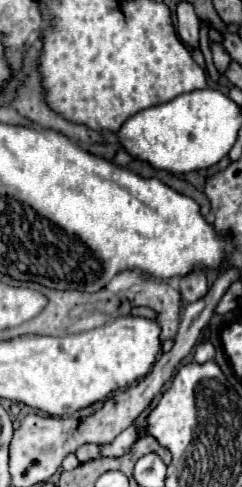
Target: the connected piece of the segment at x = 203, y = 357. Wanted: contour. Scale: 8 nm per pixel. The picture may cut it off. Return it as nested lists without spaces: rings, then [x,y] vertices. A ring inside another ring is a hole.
[[[202,342],[202,344],[198,344],[198,348],[196,348],[196,354],[194,354],[194,360],[198,362],[198,364],[202,364],[202,362],[208,362],[208,360],[214,360],[214,346],[212,346],[212,342]]]

